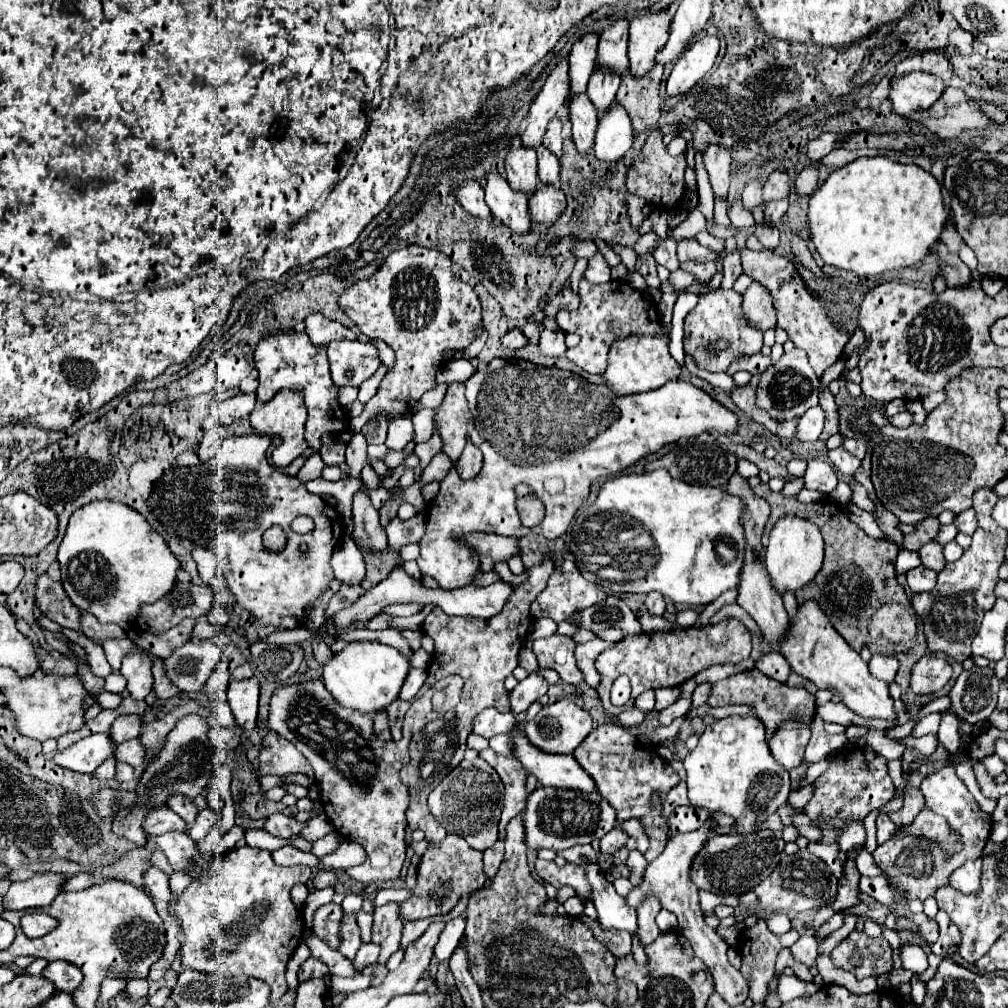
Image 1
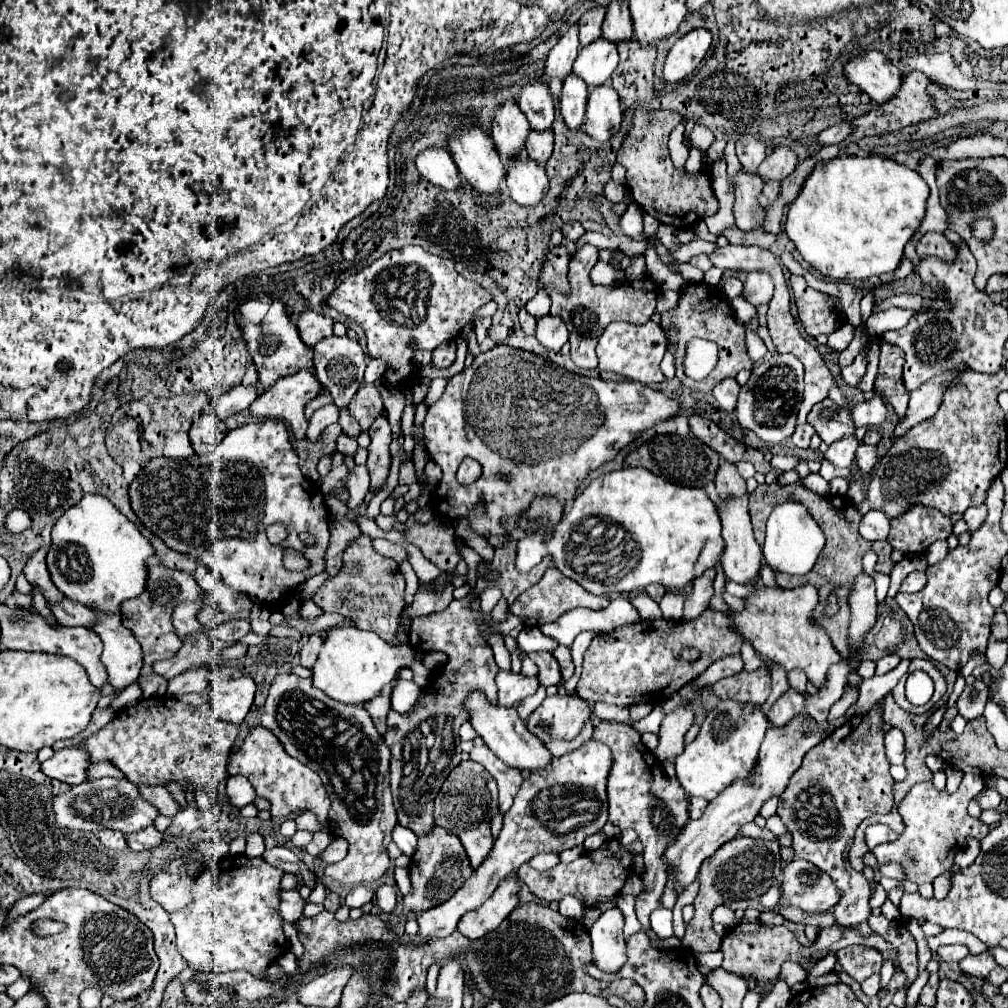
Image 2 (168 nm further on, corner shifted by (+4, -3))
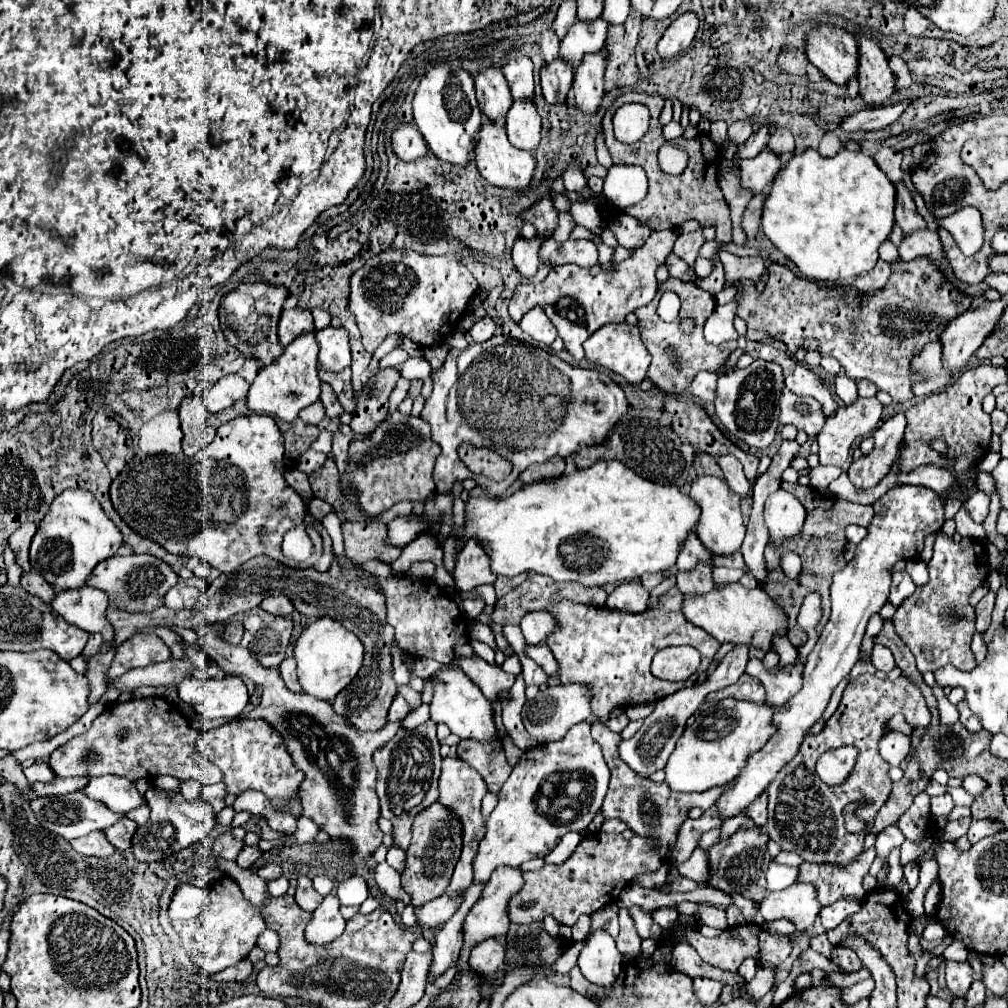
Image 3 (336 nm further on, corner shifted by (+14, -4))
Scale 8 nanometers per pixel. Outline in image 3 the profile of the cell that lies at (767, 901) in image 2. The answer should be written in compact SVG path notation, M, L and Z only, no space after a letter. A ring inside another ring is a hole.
M772 861L770 869L768 869L768 875L766 875L768 891L778 891L782 887L788 887L796 881L796 877L798 877L796 867L786 867L786 865L780 865L780 863Z

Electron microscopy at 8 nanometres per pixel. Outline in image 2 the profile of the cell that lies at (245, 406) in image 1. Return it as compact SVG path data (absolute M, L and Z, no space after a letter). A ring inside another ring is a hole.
M234 386L230 392L222 394L218 400L216 400L216 416L220 420L228 420L230 416L246 410L252 400L256 398L256 386Z

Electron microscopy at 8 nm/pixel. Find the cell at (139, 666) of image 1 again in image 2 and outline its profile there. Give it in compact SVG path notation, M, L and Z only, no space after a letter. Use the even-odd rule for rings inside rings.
M96 612L100 622L92 628L100 634L104 642L104 652L100 656L106 666L108 680L116 690L134 684L142 670L142 650L134 634L122 626L120 616L106 616Z

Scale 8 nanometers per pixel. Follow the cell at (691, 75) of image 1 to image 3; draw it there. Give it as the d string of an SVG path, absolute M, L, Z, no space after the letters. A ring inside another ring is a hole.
M692 11L682 13L676 17L670 27L664 31L660 43L658 43L658 53L664 59L670 59L682 51L682 47L688 47L698 31L698 17Z

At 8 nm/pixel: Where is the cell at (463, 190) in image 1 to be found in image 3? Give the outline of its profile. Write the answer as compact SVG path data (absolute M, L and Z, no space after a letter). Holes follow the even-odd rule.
M414 123L398 125L392 131L392 149L402 161L414 161L428 151L422 133L414 127Z

